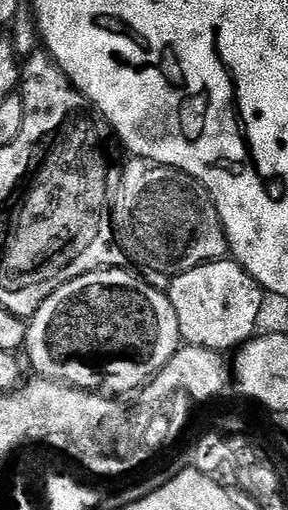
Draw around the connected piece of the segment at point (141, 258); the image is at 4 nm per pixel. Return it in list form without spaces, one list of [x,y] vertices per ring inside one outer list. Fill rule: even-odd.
[[[131,156],[129,160],[122,178],[117,178],[110,210],[114,239],[126,252],[127,262],[139,265],[134,266],[139,270],[151,269],[154,275],[177,275],[209,261],[223,260],[228,253],[226,232],[209,191],[176,167],[143,157]]]

